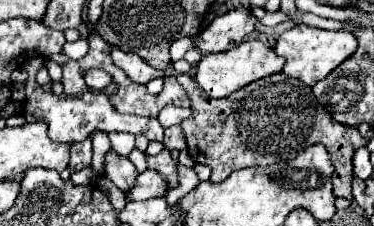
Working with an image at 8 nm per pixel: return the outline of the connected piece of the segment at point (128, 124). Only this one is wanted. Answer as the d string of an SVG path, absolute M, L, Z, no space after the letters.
M33 57L27 61L25 69L28 73L28 79L25 84L25 103L23 103L23 117L27 121L45 121L49 125L49 135L55 141L61 143L75 143L91 137L95 131L101 133L113 133L113 131L129 131L135 135L143 135L149 141L163 141L163 127L155 117L137 117L137 115L123 115L115 111L111 105L109 97L105 93L83 93L83 95L53 95L45 93L35 80L38 70L44 62L43 57Z

